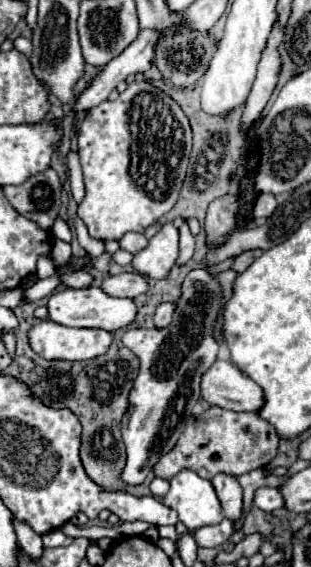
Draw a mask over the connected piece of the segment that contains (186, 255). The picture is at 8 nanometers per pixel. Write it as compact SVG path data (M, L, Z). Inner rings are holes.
M183 222L179 228L179 258L177 258L179 266L185 264L187 260L191 260L193 248L195 248L195 236L189 232L187 222Z

